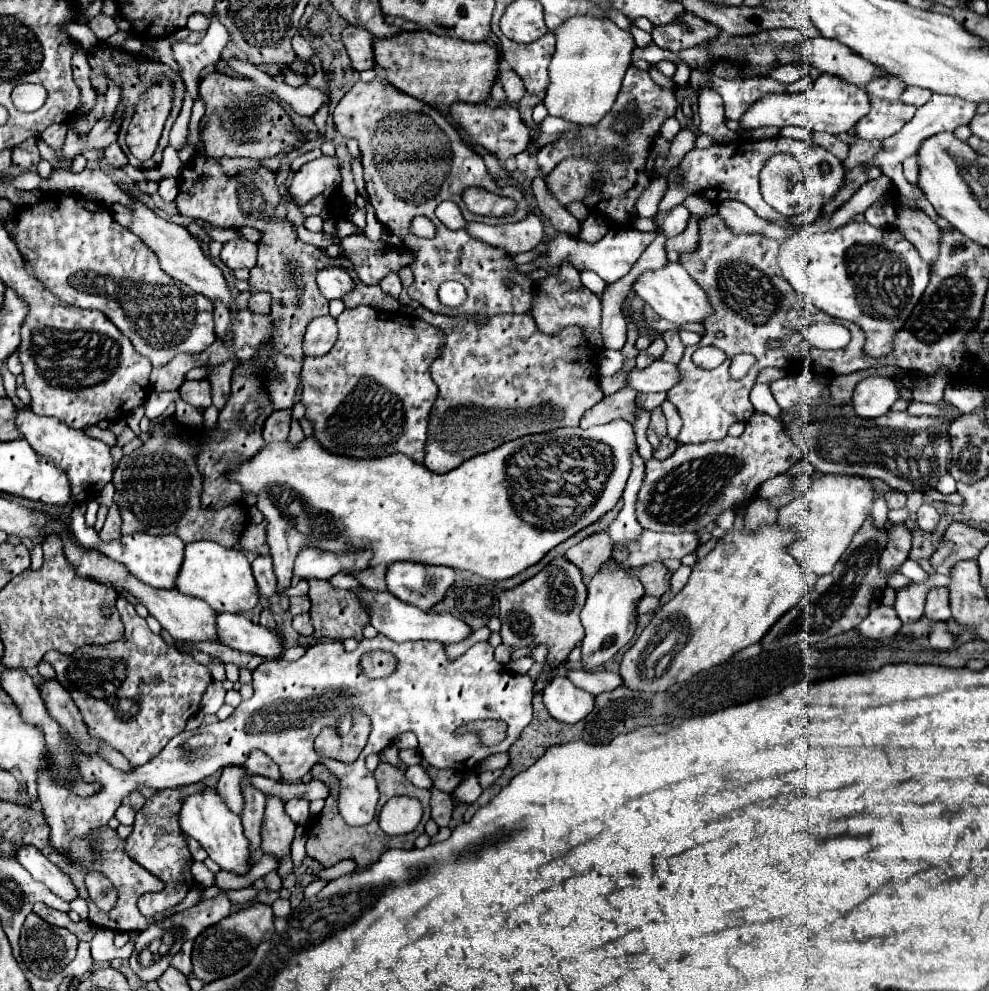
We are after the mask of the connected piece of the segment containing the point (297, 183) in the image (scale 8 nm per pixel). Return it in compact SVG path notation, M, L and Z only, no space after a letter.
M321 155L315 161L305 163L299 173L293 177L289 193L295 205L307 203L311 197L323 193L325 189L335 185L335 179L341 175L341 165L337 155Z

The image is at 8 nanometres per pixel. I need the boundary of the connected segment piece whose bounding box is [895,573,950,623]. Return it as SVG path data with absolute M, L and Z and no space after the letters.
M929 575L923 583L911 583L903 589L897 589L895 593L895 611L903 623L913 623L923 617L925 597L931 587L948 586L950 579L947 575Z

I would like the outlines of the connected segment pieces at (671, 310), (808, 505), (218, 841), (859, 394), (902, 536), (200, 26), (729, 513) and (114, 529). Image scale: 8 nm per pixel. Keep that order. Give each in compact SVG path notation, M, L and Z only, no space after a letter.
M667 261L665 267L653 269L653 271L643 271L635 281L633 281L633 293L639 295L647 305L653 307L653 311L675 323L675 325L685 325L685 323L701 323L707 315L711 315L711 307L707 303L707 295L703 289L689 277L689 273L675 261Z
M821 475L813 481L805 495L779 509L777 521L781 525L793 525L797 529L797 539L791 545L789 553L801 563L805 575L821 577L833 571L835 563L849 547L853 535L867 519L873 501L875 489L869 479L849 475Z
M203 787L201 791L195 791L187 795L181 803L181 815L179 815L181 829L197 839L207 855L225 871L237 873L243 876L249 871L249 843L247 837L243 835L241 819L239 815L231 813L229 807L225 807L225 801L217 795L215 787Z
M871 375L855 387L853 393L855 415L861 415L863 419L877 419L885 415L897 399L899 383L895 379Z
M897 523L887 531L887 545L881 553L881 569L885 573L895 573L899 565L907 559L911 551L911 531L905 523Z
M193 13L193 15L189 17L187 29L191 29L191 31L197 31L197 33L205 31L205 29L207 29L207 17L205 17L205 15L201 15L201 13Z
M727 509L715 520L716 526L726 531L731 530L735 521L735 512L733 509Z
M115 503L109 507L109 513L107 513L103 529L99 531L99 537L103 541L111 541L111 539L121 537L121 517L119 517L119 509Z

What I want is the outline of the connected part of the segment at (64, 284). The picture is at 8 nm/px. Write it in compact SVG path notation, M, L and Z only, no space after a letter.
M59 193L43 197L39 203L17 213L15 243L21 255L31 261L35 277L53 295L69 305L105 313L153 367L167 365L179 353L199 355L215 341L213 303L199 293L185 293L183 285L159 267L157 255L127 227L119 225L107 207L95 201Z

